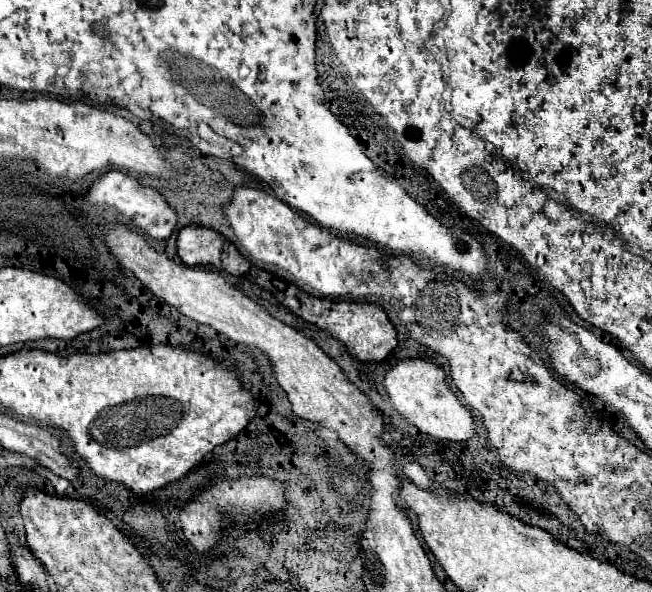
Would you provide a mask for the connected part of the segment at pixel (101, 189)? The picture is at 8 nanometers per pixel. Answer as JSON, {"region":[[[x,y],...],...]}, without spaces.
{"region":[[[107,171],[101,175],[89,189],[87,201],[95,205],[105,205],[105,207],[115,207],[117,213],[121,215],[123,221],[133,223],[137,229],[147,233],[153,239],[169,239],[175,223],[177,223],[177,213],[175,209],[163,199],[163,195],[151,187],[145,187],[139,179],[123,173],[123,171]]]}

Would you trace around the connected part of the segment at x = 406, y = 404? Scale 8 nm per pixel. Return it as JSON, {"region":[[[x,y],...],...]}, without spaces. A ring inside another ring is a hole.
{"region":[[[405,359],[385,375],[383,385],[389,393],[391,405],[421,433],[441,441],[467,441],[475,435],[475,417],[465,405],[461,405],[457,395],[447,385],[443,365],[425,359]]]}

